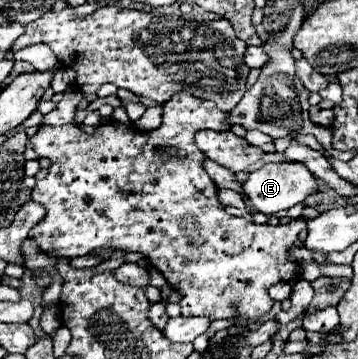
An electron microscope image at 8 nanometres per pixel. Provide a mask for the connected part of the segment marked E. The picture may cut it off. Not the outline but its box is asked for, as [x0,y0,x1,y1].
[242,162,318,216]

